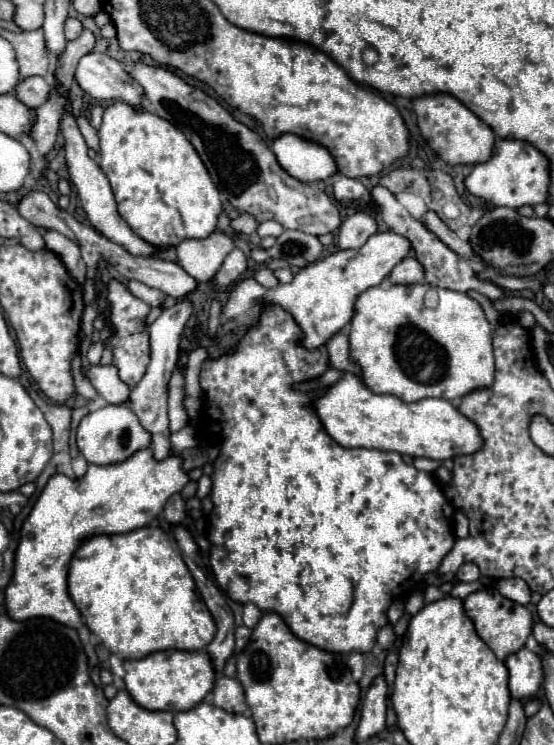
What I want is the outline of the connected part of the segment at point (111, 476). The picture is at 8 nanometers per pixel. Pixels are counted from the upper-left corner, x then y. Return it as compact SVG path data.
M142 448L134 452L130 458L118 464L108 464L108 466L98 466L98 464L88 464L88 470L82 478L68 478L64 474L54 474L48 484L44 486L40 498L36 500L30 516L26 518L22 532L20 532L20 544L16 548L14 556L14 574L10 586L6 588L6 610L10 618L54 618L56 622L66 622L66 626L74 626L78 630L80 640L83 644L84 651L88 657L90 667L98 664L98 659L93 646L90 644L90 631L82 624L80 612L76 604L72 602L66 586L66 576L68 576L68 564L76 548L90 536L98 534L124 534L132 532L136 528L148 526L152 518L156 518L166 500L180 492L188 484L188 472L182 468L182 456L170 452L168 458L156 460L152 448Z

